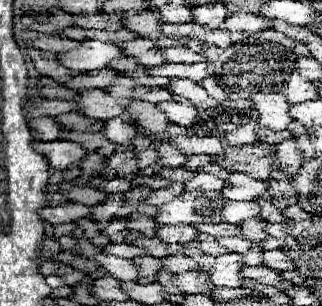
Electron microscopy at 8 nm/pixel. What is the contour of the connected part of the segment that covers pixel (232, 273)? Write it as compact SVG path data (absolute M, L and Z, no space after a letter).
M223 254L215 258L215 264L209 268L209 278L215 286L241 286L241 256L239 254Z

